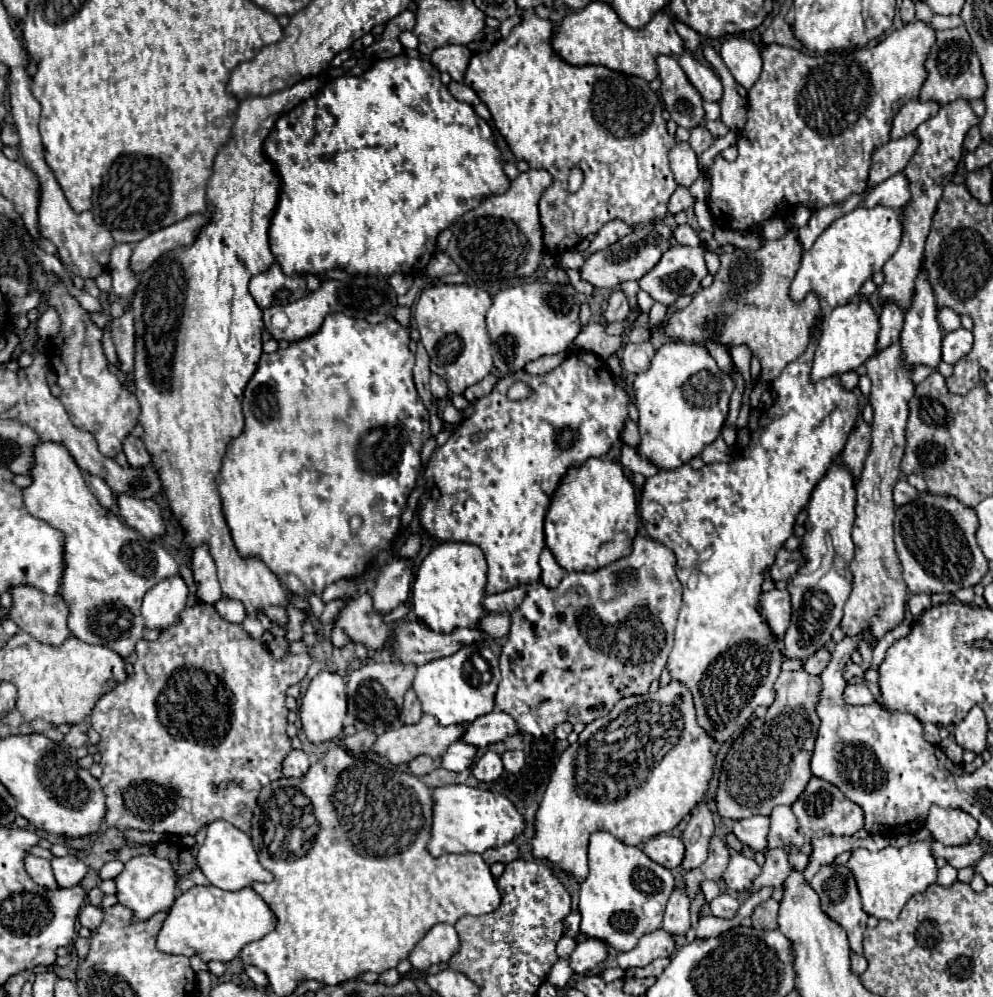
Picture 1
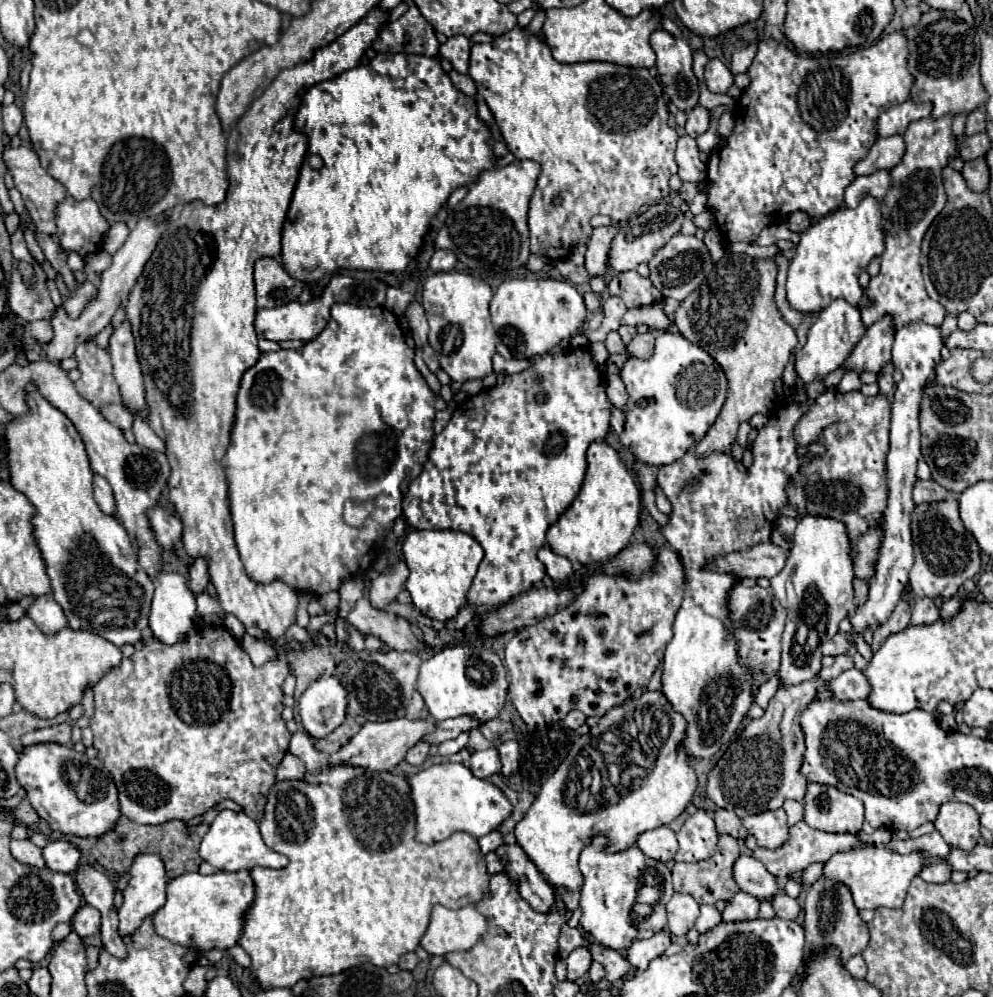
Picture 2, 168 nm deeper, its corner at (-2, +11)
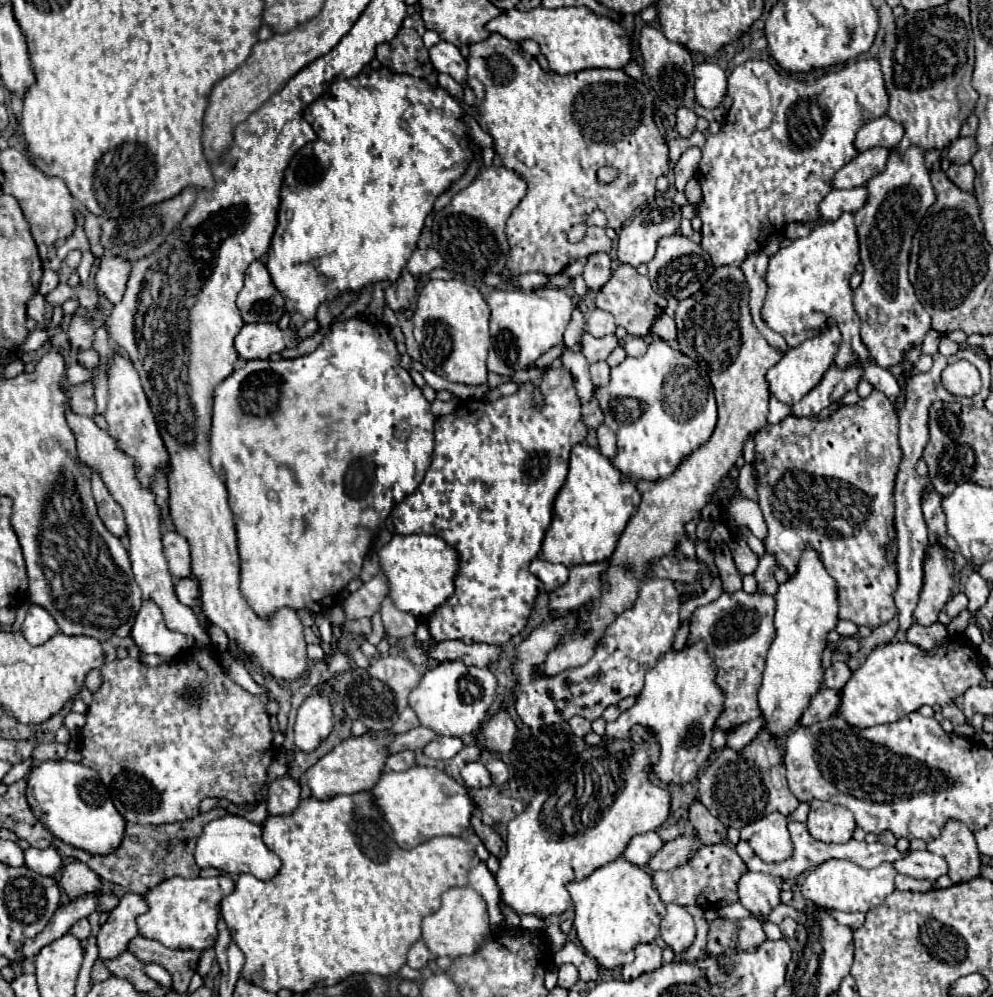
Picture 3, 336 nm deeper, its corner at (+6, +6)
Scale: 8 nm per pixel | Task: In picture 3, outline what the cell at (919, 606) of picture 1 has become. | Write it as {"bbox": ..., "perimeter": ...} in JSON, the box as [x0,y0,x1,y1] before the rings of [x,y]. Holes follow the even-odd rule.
{"bbox":[906,622,948,654],"perimeter":[[[940,622],[932,624],[932,626],[914,624],[906,632],[906,640],[912,642],[914,646],[920,646],[926,654],[932,654],[932,650],[936,650],[936,646],[940,646],[940,642],[944,642],[944,638],[948,638],[948,632]]]}

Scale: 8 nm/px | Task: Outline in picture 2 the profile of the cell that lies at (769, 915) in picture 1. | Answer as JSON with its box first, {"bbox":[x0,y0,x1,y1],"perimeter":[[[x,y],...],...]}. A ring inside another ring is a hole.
{"bbox":[770,893,800,919],"perimeter":[[[776,893],[776,897],[772,897],[770,903],[780,919],[796,919],[800,913],[800,905],[796,903],[796,899],[788,897],[786,893]]]}

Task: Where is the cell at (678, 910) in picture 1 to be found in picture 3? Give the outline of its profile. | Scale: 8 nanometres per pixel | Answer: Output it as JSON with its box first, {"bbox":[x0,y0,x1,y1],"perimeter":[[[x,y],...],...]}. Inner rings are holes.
{"bbox":[660,904,696,952],"perimeter":[[[668,904],[668,914],[660,926],[662,940],[676,952],[684,952],[696,938],[694,918],[678,904]]]}

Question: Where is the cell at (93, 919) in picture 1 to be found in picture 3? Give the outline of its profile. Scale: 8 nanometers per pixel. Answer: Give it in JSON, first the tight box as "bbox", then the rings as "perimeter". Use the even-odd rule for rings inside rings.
{"bbox":[70,918,90,942],"perimeter":[[[82,918],[80,922],[76,922],[76,924],[72,926],[70,934],[74,934],[80,942],[82,942],[82,940],[86,940],[86,938],[90,936],[90,922],[88,922],[86,918]]]}

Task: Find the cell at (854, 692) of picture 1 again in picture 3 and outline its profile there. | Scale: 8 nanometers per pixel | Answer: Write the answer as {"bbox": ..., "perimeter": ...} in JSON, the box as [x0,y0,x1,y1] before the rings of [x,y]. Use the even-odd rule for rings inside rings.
{"bbox":[800,688,840,726],"perimeter":[[[820,688],[820,692],[812,698],[808,710],[800,718],[800,726],[810,726],[816,722],[822,722],[824,718],[830,718],[836,714],[840,704],[840,692],[830,688]]]}

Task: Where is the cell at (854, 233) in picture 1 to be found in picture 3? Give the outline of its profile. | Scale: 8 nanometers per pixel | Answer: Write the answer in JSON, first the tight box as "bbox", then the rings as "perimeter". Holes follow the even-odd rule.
{"bbox":[762,214,902,404],"perimeter":[[[842,214],[834,222],[820,222],[810,232],[810,236],[796,238],[790,246],[780,248],[774,256],[770,256],[766,270],[768,292],[762,306],[762,318],[774,332],[784,336],[790,348],[812,338],[812,334],[816,334],[820,326],[826,326],[828,320],[836,322],[842,334],[840,350],[834,360],[836,366],[838,368],[862,366],[864,368],[862,380],[870,382],[894,404],[902,392],[898,378],[892,376],[886,368],[876,364],[876,360],[868,354],[868,348],[860,338],[860,318],[854,310],[852,288],[848,284],[858,262],[860,254],[854,216]]]}

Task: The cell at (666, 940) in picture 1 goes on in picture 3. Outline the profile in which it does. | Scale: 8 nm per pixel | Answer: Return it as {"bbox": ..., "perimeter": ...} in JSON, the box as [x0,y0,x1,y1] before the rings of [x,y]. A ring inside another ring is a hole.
{"bbox":[622,944,662,980],"perimeter":[[[640,944],[640,946],[636,946],[634,952],[636,952],[634,962],[630,962],[622,968],[624,980],[634,980],[640,974],[652,972],[662,966],[662,948],[658,944]]]}

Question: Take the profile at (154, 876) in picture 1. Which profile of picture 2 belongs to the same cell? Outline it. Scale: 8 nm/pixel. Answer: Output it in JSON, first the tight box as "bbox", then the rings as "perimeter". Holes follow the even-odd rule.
{"bbox":[118,853,168,935],"perimeter":[[[142,853],[134,857],[128,873],[130,873],[130,881],[128,881],[128,887],[124,889],[124,903],[118,909],[118,917],[120,917],[118,933],[120,935],[132,935],[140,927],[142,919],[148,915],[154,915],[166,901],[168,875],[166,875],[162,857],[156,857],[154,853]]]}

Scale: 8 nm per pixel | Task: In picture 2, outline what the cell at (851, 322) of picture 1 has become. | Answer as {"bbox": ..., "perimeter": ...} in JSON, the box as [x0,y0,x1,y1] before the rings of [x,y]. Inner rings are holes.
{"bbox":[796,299,866,385],"perimeter":[[[844,299],[832,301],[828,307],[824,307],[816,315],[816,319],[808,331],[808,341],[796,355],[796,375],[798,375],[796,383],[806,385],[806,383],[810,383],[814,379],[822,379],[828,373],[832,373],[834,369],[842,367],[844,361],[848,359],[848,355],[852,353],[852,349],[856,347],[856,343],[864,337],[864,333],[866,333],[866,325],[862,323],[860,307],[856,307]]]}

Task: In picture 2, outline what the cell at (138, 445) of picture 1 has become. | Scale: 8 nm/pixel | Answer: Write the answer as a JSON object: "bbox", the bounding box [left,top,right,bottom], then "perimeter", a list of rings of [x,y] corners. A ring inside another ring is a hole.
{"bbox":[100,405,134,431],"perimeter":[[[108,405],[100,411],[112,425],[120,427],[122,431],[126,429],[132,429],[132,423],[134,423],[134,415],[124,407],[124,405]]]}

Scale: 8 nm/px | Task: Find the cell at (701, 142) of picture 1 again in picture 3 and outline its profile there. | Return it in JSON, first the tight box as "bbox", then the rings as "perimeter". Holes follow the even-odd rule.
{"bbox":[676,108,698,138],"perimeter":[[[678,108],[676,110],[676,132],[682,138],[688,138],[694,132],[696,120],[698,120],[698,116],[694,114],[694,110],[690,110],[690,108]]]}

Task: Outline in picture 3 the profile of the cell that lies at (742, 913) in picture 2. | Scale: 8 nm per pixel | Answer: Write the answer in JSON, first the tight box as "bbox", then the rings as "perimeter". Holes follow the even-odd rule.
{"bbox":[736,918,766,950],"perimeter":[[[744,918],[736,922],[740,928],[740,948],[742,950],[756,950],[756,946],[760,946],[760,942],[766,940],[766,934],[762,930],[762,924],[756,918]]]}

